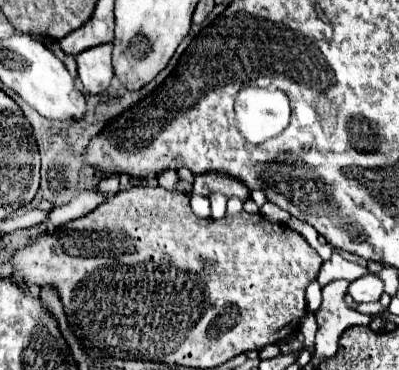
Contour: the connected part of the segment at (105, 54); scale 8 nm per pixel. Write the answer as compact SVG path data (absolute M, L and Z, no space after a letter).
M110 43L78 53L76 63L78 63L78 77L80 77L86 93L98 95L108 89L108 85L114 77Z

